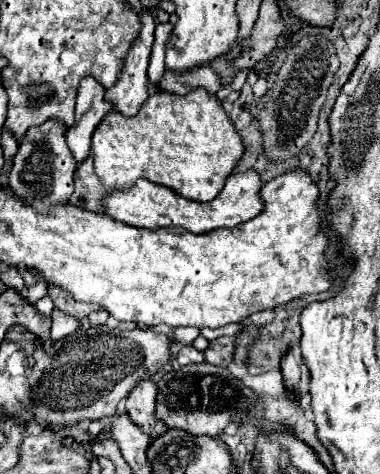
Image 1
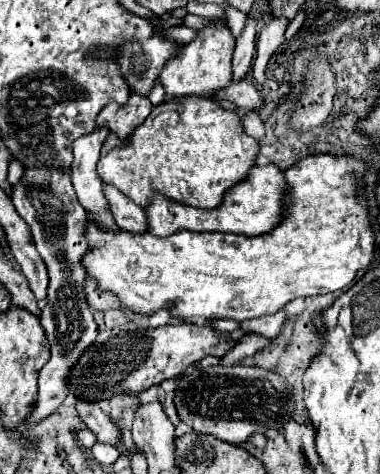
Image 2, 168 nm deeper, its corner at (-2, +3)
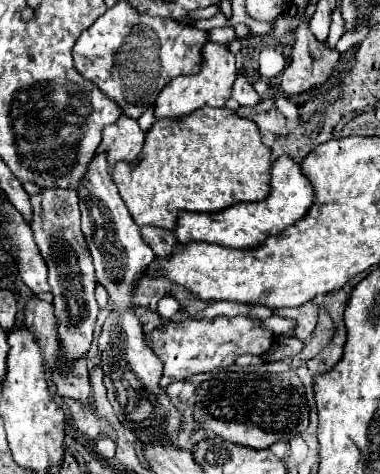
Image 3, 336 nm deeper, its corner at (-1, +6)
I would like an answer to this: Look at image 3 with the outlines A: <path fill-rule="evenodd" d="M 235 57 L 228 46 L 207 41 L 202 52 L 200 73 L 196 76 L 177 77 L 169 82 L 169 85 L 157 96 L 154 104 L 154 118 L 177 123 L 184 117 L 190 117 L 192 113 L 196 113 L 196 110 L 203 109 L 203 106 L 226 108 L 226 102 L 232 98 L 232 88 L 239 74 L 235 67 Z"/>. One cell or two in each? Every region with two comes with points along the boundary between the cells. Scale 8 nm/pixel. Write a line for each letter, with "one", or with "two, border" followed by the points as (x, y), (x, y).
A: one

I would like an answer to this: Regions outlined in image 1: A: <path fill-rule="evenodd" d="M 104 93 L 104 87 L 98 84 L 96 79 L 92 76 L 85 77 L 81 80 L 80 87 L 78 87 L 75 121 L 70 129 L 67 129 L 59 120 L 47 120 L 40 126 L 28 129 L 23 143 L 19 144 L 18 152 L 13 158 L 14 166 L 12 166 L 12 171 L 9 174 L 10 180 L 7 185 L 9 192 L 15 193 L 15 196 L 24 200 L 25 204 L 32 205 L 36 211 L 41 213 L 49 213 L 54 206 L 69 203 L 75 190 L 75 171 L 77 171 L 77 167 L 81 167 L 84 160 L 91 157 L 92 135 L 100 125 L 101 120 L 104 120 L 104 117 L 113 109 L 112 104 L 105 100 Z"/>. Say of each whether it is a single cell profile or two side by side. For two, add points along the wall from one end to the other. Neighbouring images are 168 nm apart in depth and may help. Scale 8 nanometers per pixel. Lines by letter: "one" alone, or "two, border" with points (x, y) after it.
A: two, border (67, 129), (65, 143), (77, 166)

